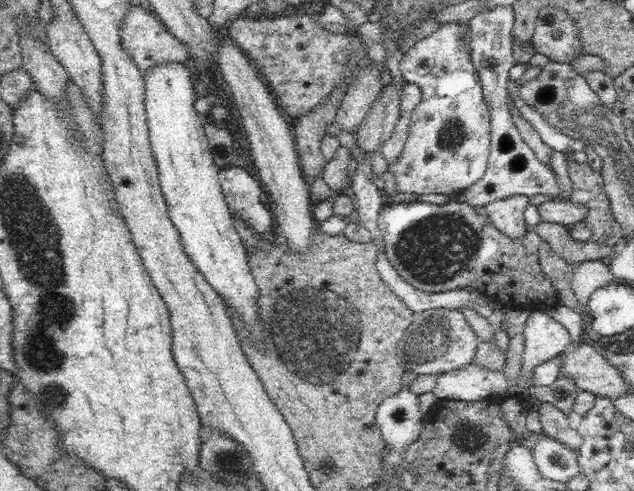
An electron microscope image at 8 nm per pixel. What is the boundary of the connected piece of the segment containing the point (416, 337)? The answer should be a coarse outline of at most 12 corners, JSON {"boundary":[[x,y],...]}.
{"boundary":[[463,312],[415,317],[400,364],[437,374],[472,363],[480,338]]}

